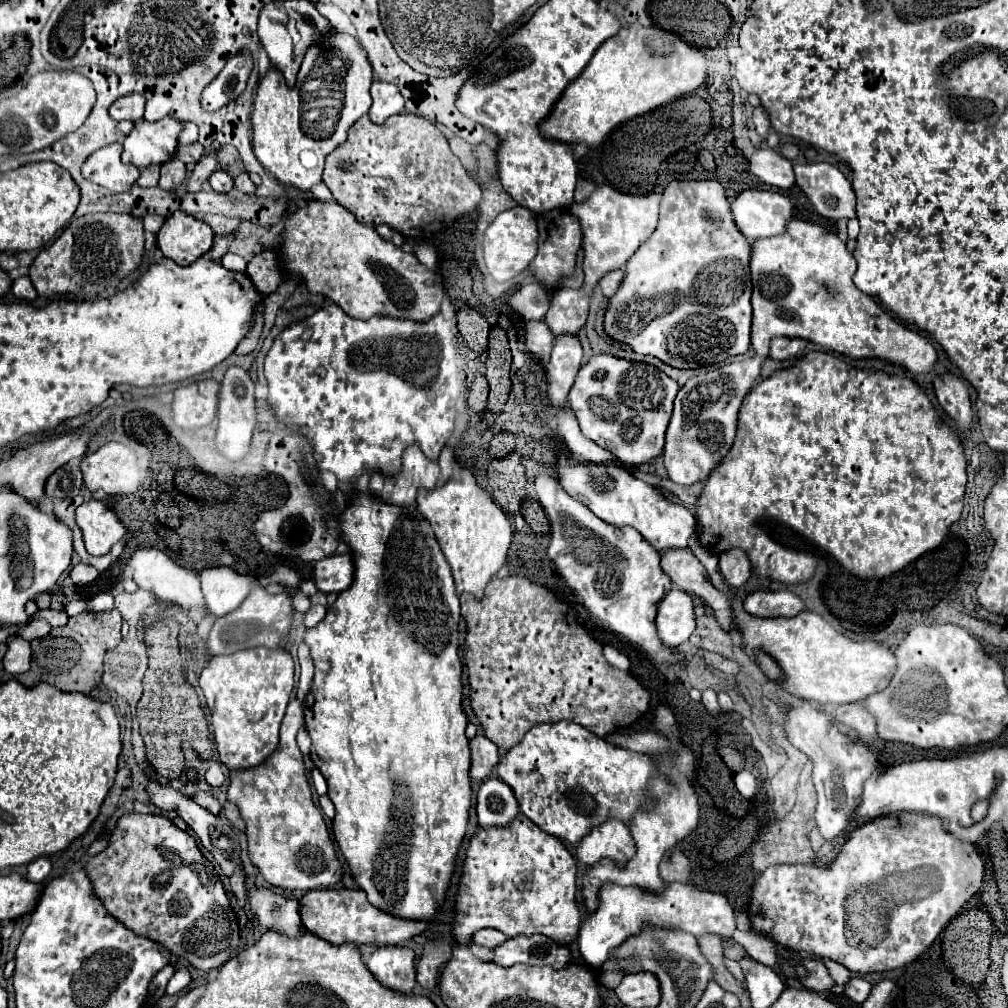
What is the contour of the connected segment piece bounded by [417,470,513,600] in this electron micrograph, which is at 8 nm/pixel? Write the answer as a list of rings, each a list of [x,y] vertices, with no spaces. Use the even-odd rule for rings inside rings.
[[[461,470],[443,486],[433,490],[419,488],[417,510],[431,522],[435,530],[441,550],[451,566],[457,592],[471,592],[481,600],[487,582],[497,574],[507,558],[513,534],[511,520],[475,482],[475,476],[469,470]]]

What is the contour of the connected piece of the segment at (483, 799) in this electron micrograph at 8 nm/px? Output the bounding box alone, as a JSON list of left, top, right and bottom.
[477,778,519,828]

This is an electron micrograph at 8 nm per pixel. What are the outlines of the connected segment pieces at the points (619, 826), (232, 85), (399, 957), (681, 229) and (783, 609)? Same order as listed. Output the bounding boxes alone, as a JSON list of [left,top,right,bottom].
[[575,818,635,866],[201,54,253,112],[367,946,415,994],[603,180,751,368],[745,590,805,618]]

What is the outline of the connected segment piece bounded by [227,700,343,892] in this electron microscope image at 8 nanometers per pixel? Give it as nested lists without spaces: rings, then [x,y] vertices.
[[[291,700],[281,722],[279,746],[271,758],[265,758],[265,762],[251,770],[231,772],[227,796],[229,802],[239,808],[247,824],[249,858],[259,868],[263,878],[281,890],[307,892],[339,884],[343,870],[329,838],[325,820],[311,800],[311,786],[307,782],[303,754],[295,742],[299,726],[303,726],[303,708],[299,700]]]

